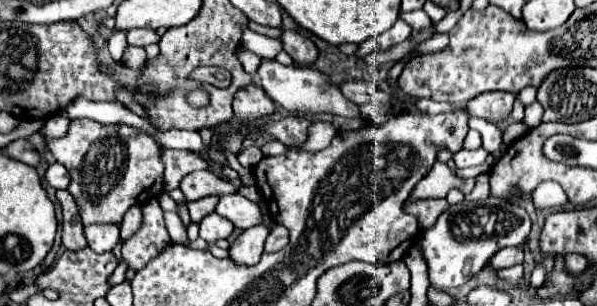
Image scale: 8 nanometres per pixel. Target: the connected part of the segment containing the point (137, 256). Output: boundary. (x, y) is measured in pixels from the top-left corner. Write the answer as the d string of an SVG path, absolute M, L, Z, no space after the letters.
M153 197L143 205L143 227L131 239L123 241L123 261L129 269L139 271L169 245L171 237L165 227L163 209Z

